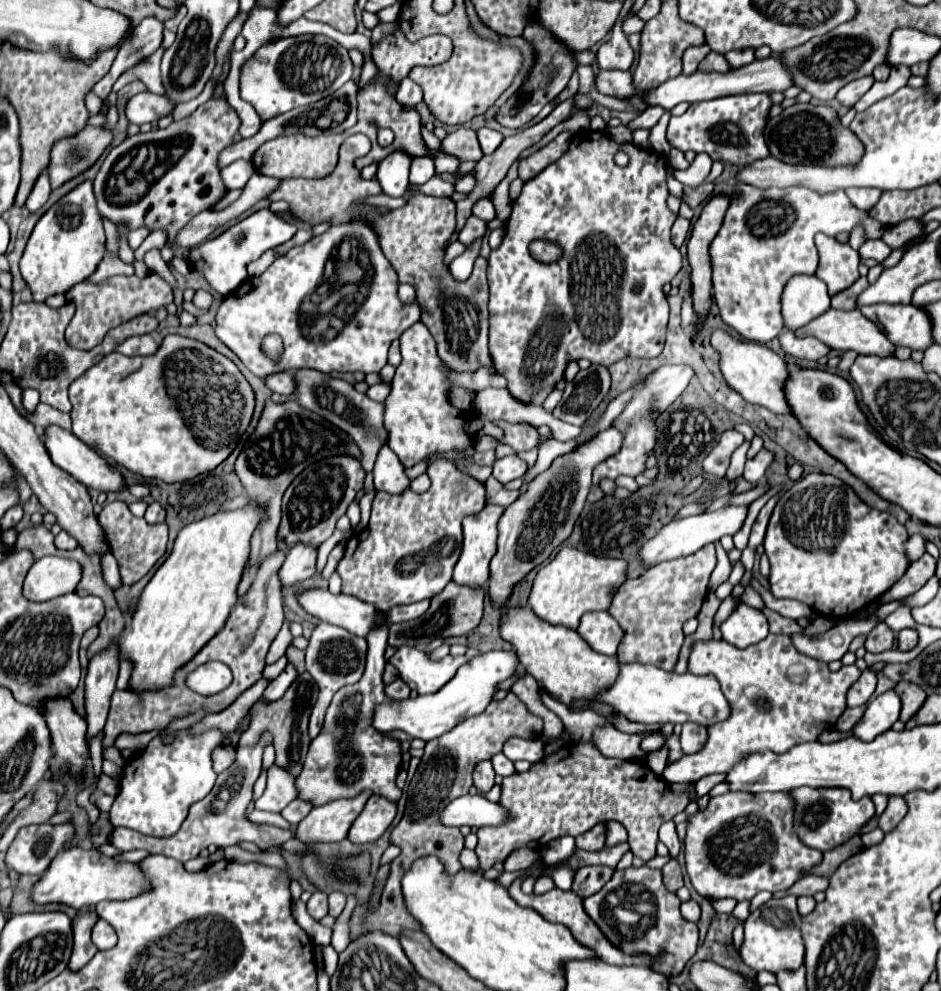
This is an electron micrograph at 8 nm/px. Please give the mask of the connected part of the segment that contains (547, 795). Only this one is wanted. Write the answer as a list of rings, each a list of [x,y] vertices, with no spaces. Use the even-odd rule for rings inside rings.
[[[567,743],[555,755],[537,761],[527,773],[513,773],[503,779],[501,805],[505,805],[515,819],[501,827],[481,827],[477,831],[479,843],[475,853],[479,857],[479,869],[487,871],[495,863],[503,863],[509,853],[521,847],[545,847],[557,837],[577,837],[597,823],[611,819],[625,825],[631,853],[649,861],[657,855],[655,845],[661,823],[673,819],[687,803],[687,797],[673,793],[669,783],[647,765],[607,759],[589,743]]]

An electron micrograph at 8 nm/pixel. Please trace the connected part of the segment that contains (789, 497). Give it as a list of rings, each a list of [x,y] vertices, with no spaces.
[[[809,473],[795,481],[795,485],[779,497],[767,527],[763,547],[771,563],[771,593],[775,597],[801,601],[825,617],[849,619],[881,597],[905,573],[909,567],[903,553],[903,543],[907,537],[905,527],[891,513],[865,505],[857,493],[853,493],[853,489],[837,477]]]

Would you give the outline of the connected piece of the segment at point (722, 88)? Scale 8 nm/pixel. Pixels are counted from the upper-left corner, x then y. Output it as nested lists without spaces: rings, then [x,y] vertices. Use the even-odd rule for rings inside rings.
[[[767,57],[763,61],[753,61],[745,67],[733,69],[729,73],[703,73],[697,71],[693,75],[679,75],[675,79],[665,81],[657,89],[645,93],[645,101],[649,105],[661,105],[665,109],[673,109],[677,103],[687,101],[687,103],[697,103],[697,101],[709,101],[717,97],[727,97],[727,95],[743,95],[743,93],[767,93],[767,91],[785,91],[791,87],[791,75],[787,73],[785,65],[777,61],[777,57]]]

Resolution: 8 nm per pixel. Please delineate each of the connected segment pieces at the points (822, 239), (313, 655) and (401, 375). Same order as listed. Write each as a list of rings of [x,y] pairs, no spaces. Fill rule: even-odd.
[[[817,233],[815,245],[819,249],[819,267],[815,275],[827,283],[829,295],[843,291],[857,281],[859,253],[849,243],[827,239],[823,233]]]
[[[319,623],[309,639],[309,645],[305,649],[305,669],[309,671],[309,675],[315,679],[317,687],[319,687],[319,699],[313,707],[311,719],[309,719],[309,735],[311,739],[317,737],[317,733],[321,731],[321,723],[325,717],[325,709],[329,707],[333,695],[347,683],[355,683],[361,679],[363,669],[365,669],[365,657],[367,657],[367,641],[363,637],[351,635],[349,631],[337,627],[337,625],[329,625],[329,623]]]
[[[415,323],[403,331],[401,357],[403,361],[391,381],[391,393],[385,399],[383,421],[387,443],[397,453],[403,467],[411,467],[433,453],[465,451],[473,447],[473,437],[465,429],[473,415],[467,415],[467,411],[457,409],[451,403],[451,391],[453,387],[463,387],[471,393],[479,393],[487,387],[505,389],[505,377],[495,371],[495,365],[491,369],[475,369],[473,373],[457,373],[455,369],[449,369],[449,365],[437,357],[437,345],[423,323]]]

